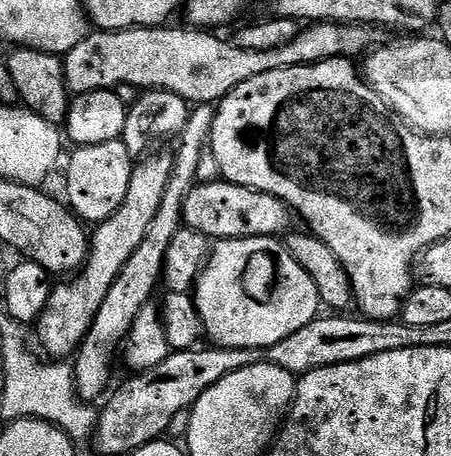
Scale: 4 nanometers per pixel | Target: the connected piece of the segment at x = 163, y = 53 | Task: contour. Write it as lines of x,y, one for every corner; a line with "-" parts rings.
312,23
301,28
290,43
270,51
246,51
231,40
223,41
220,35
199,27
157,27
154,29
117,29
115,31
92,31
69,53
63,54
64,74
69,94
89,93
99,89
115,91
120,85
132,85
138,91
165,89
178,95
183,101
197,105
219,103
238,83
254,79
254,75
266,75
266,71
278,71
286,67
313,65
331,57
359,58
373,48
373,30
367,25
338,25
335,23

